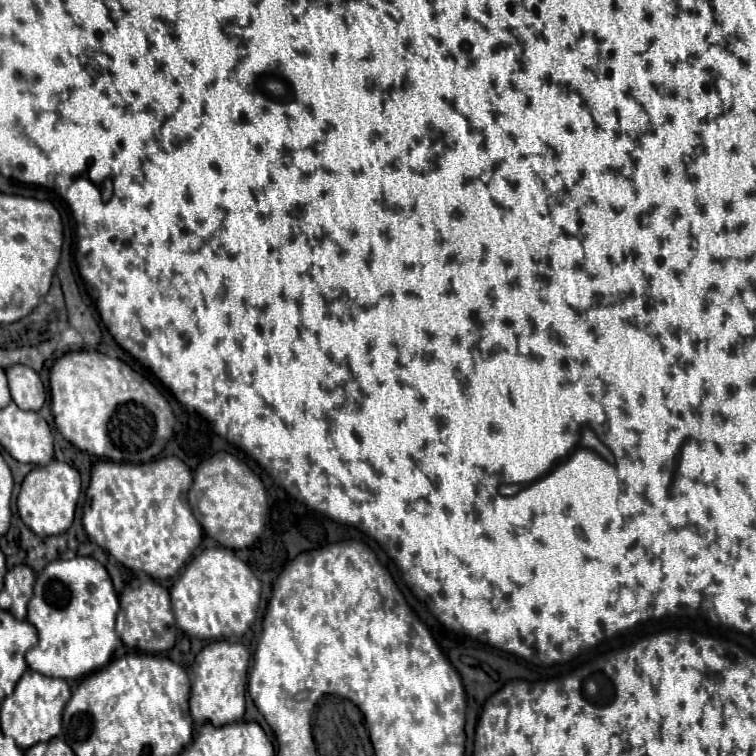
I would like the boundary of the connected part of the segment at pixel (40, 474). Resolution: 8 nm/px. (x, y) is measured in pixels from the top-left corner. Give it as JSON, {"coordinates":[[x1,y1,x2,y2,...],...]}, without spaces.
{"coordinates":[[51,461,45,467,35,467,21,483,21,493,17,497,19,517,39,537,63,535,73,525,79,493,81,493,81,479,77,469,73,469,71,465]]}

